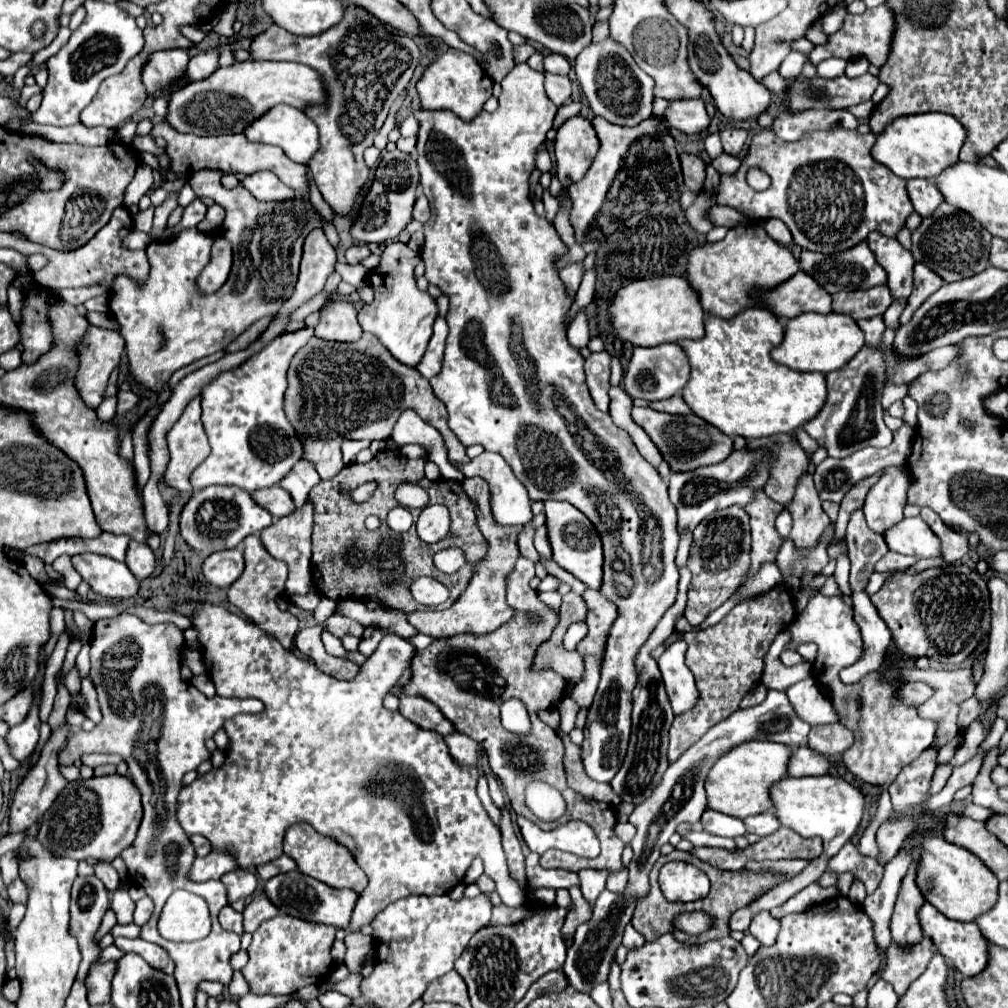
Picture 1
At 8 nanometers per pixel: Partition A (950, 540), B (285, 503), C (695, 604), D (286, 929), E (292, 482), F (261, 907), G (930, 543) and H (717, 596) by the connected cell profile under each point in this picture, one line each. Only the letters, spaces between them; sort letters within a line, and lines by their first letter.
A
B
C H
D
E
F
G

